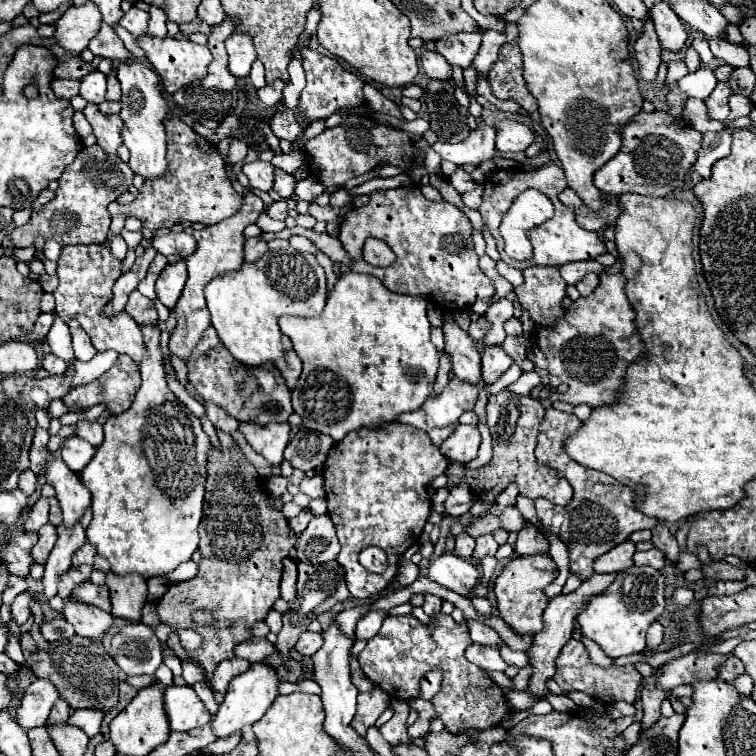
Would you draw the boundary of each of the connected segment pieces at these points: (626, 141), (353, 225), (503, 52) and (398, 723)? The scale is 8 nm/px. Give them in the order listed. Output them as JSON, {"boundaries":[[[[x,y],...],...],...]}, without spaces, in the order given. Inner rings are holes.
{"boundaries":[[[[639,111],[623,129],[623,145],[619,153],[595,173],[595,187],[607,195],[637,193],[647,197],[665,197],[681,187],[699,149],[701,133],[691,125],[675,119],[667,111]]],[[[417,185],[411,187],[397,187],[391,191],[375,191],[369,193],[369,203],[363,207],[355,207],[343,221],[339,239],[345,247],[345,251],[353,257],[353,271],[367,273],[377,277],[389,291],[403,293],[403,295],[425,295],[431,299],[431,303],[439,305],[443,311],[459,311],[469,309],[477,299],[489,299],[495,289],[493,283],[487,279],[487,275],[479,269],[479,257],[473,251],[473,239],[471,239],[471,223],[469,219],[451,203],[441,201],[429,201],[421,195]],[[367,237],[375,237],[385,241],[391,251],[395,253],[395,263],[381,269],[365,263],[363,259],[363,243]]],[[[517,40],[505,43],[500,48],[499,57],[491,65],[487,77],[491,93],[497,99],[501,101],[511,99],[529,113],[537,111],[537,101],[527,91],[527,85],[523,81],[523,59]]],[[[393,699],[391,707],[395,711],[395,715],[379,729],[381,735],[391,743],[391,745],[399,745],[399,743],[409,743],[409,733],[407,733],[407,715],[409,715],[409,705],[407,701],[401,699]]]]}

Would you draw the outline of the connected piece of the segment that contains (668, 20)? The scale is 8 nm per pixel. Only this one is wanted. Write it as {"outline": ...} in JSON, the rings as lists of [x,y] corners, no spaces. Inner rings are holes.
{"outline":[[[657,3],[651,11],[649,11],[653,23],[655,23],[655,31],[659,35],[659,41],[661,41],[661,47],[665,51],[673,51],[677,53],[685,41],[687,41],[687,31],[685,31],[685,25],[683,21],[675,15],[675,11],[665,3]]]}

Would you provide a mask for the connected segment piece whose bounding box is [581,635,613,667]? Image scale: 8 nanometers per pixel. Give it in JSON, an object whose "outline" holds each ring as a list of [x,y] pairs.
{"outline":[[[582,635],[581,641],[585,645],[593,663],[601,667],[609,667],[613,665],[613,660],[610,657],[607,657],[594,641],[587,639],[584,635]]]}

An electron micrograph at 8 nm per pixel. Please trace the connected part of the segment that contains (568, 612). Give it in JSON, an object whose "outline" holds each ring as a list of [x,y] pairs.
{"outline":[[[611,573],[611,575],[593,575],[593,577],[587,579],[577,591],[573,591],[573,593],[569,593],[569,595],[559,595],[559,597],[555,597],[555,599],[549,603],[549,607],[547,607],[545,613],[543,613],[543,629],[541,629],[541,633],[537,633],[537,635],[533,637],[533,645],[531,645],[531,649],[527,651],[529,665],[531,665],[531,669],[533,669],[533,675],[531,675],[531,681],[529,681],[527,691],[529,691],[533,697],[545,699],[545,697],[551,693],[551,691],[547,689],[547,681],[549,681],[549,679],[553,677],[553,673],[555,673],[555,659],[559,657],[563,645],[571,639],[571,631],[573,631],[573,627],[575,627],[573,623],[575,623],[577,613],[583,609],[585,601],[587,601],[591,595],[603,593],[615,577],[617,577],[617,575],[613,575],[613,573]]]}

